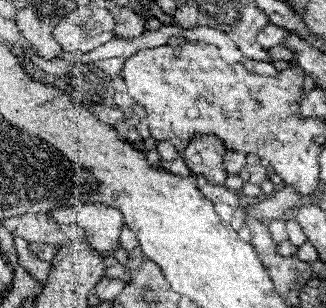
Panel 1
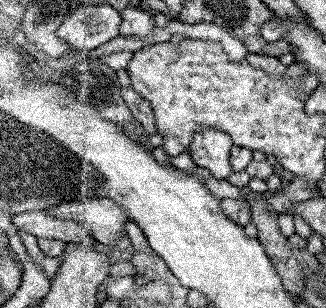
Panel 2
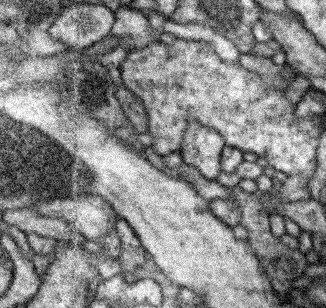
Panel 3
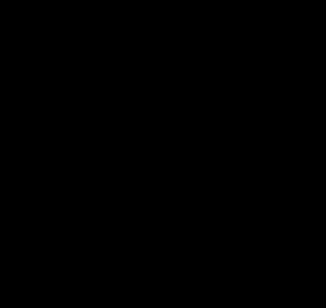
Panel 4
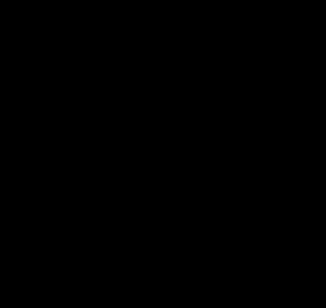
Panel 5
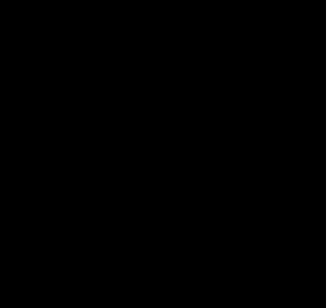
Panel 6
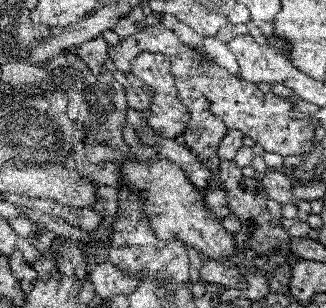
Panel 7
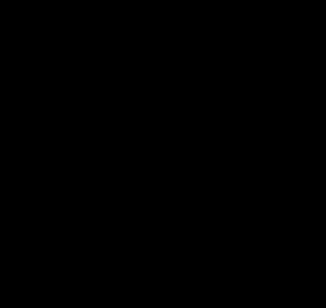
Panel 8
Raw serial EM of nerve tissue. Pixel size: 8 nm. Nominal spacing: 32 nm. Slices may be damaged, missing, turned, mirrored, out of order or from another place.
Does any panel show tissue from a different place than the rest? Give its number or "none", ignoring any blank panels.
none

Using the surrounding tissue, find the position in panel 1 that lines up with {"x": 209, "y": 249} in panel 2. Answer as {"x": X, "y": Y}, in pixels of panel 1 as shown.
{"x": 202, "y": 254}

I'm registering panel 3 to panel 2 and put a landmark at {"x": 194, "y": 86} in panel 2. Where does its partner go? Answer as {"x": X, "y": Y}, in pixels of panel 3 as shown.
{"x": 186, "y": 86}

